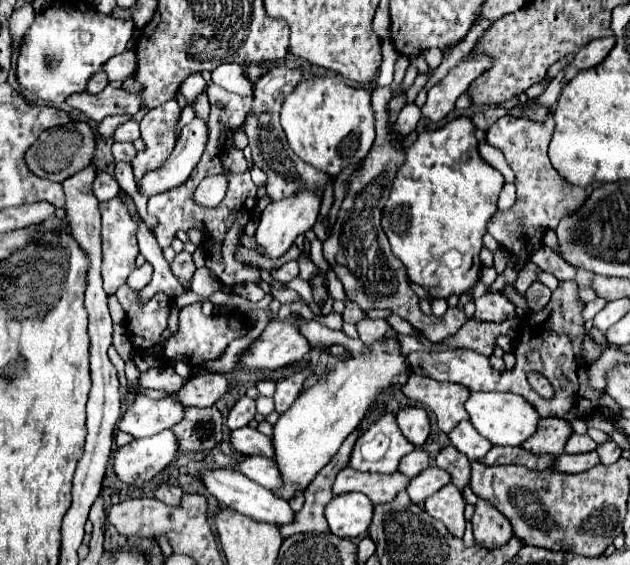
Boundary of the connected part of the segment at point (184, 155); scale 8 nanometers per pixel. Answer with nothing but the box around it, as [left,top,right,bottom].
[138,117,208,197]

